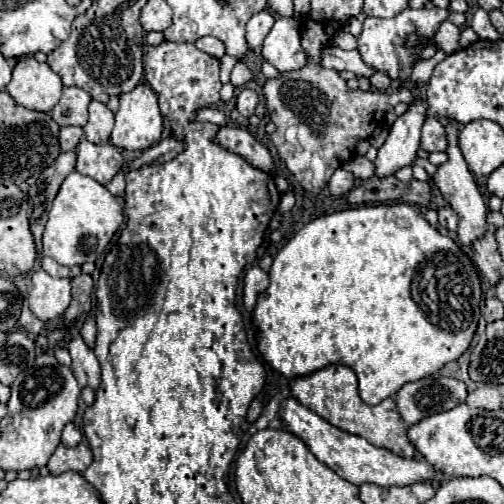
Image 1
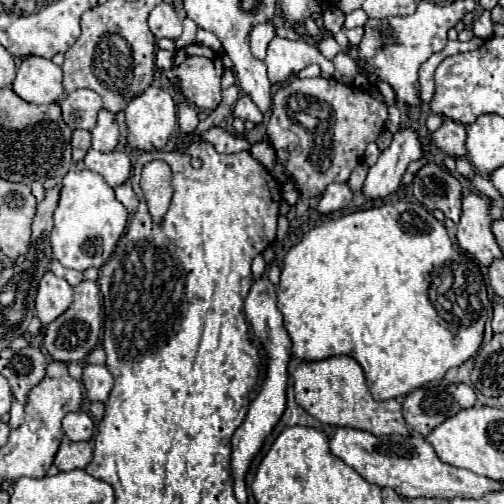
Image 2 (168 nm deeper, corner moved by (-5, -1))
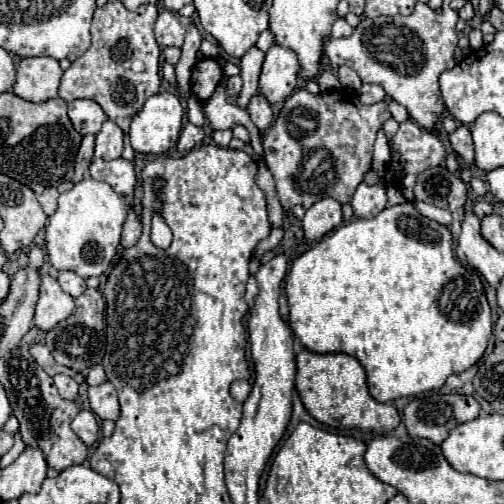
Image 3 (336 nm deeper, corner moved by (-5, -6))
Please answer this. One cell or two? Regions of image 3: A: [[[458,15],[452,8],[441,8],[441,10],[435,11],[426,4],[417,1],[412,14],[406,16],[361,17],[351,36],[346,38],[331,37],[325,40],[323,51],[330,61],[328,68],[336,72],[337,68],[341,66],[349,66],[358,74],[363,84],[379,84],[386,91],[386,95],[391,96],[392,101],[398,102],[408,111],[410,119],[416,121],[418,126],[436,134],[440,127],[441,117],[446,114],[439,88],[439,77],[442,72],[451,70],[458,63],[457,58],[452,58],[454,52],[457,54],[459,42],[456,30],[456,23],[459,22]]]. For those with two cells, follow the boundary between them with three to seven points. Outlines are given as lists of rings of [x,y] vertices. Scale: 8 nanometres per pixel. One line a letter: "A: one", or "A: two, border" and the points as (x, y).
A: one

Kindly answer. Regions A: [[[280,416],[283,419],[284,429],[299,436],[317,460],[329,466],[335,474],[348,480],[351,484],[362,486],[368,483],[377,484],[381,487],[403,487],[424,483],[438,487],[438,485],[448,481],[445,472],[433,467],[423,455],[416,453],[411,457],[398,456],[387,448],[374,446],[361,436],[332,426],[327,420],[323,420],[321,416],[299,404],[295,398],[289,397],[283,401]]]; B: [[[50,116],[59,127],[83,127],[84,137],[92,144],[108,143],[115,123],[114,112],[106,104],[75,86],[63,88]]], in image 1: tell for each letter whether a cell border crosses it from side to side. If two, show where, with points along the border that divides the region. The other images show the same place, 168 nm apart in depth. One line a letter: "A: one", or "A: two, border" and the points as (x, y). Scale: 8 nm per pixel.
A: one
B: two, border (92, 99), (87, 106), (87, 121), (84, 127)

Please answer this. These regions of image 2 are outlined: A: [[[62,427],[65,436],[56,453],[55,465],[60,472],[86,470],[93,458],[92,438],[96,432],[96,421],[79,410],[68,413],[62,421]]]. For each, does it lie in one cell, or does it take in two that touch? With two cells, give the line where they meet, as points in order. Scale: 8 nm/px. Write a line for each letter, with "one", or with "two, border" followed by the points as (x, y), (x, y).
A: two, border (65, 436), (74, 441), (86, 440), (91, 442)

